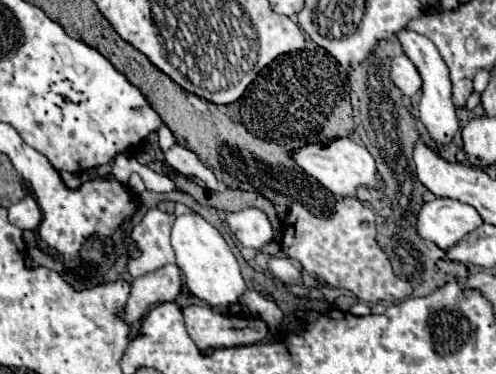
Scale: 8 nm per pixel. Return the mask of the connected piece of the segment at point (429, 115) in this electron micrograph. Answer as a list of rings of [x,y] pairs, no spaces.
[[[399,29],[397,39],[403,47],[403,53],[413,61],[413,65],[417,67],[417,71],[423,79],[421,103],[419,103],[421,123],[427,127],[427,131],[431,133],[431,137],[435,141],[439,141],[441,145],[447,145],[453,139],[455,131],[459,129],[459,121],[457,121],[457,115],[455,115],[455,105],[453,105],[453,85],[451,85],[449,69],[447,69],[443,57],[439,55],[437,47],[433,45],[433,41],[427,39],[425,35],[409,31],[409,29]]]

